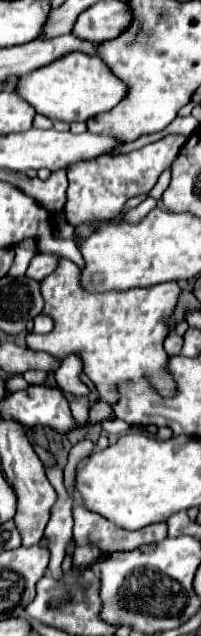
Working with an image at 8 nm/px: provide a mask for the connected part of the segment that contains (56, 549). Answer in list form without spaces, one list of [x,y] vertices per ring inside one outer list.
[[[59,467],[47,469],[47,477],[59,495],[57,505],[53,507],[53,513],[51,513],[51,521],[47,523],[49,527],[45,529],[45,535],[49,537],[49,551],[51,551],[49,573],[53,575],[53,579],[61,579],[61,561],[73,529],[73,515],[71,515],[73,499],[67,495],[63,487],[63,471]]]

